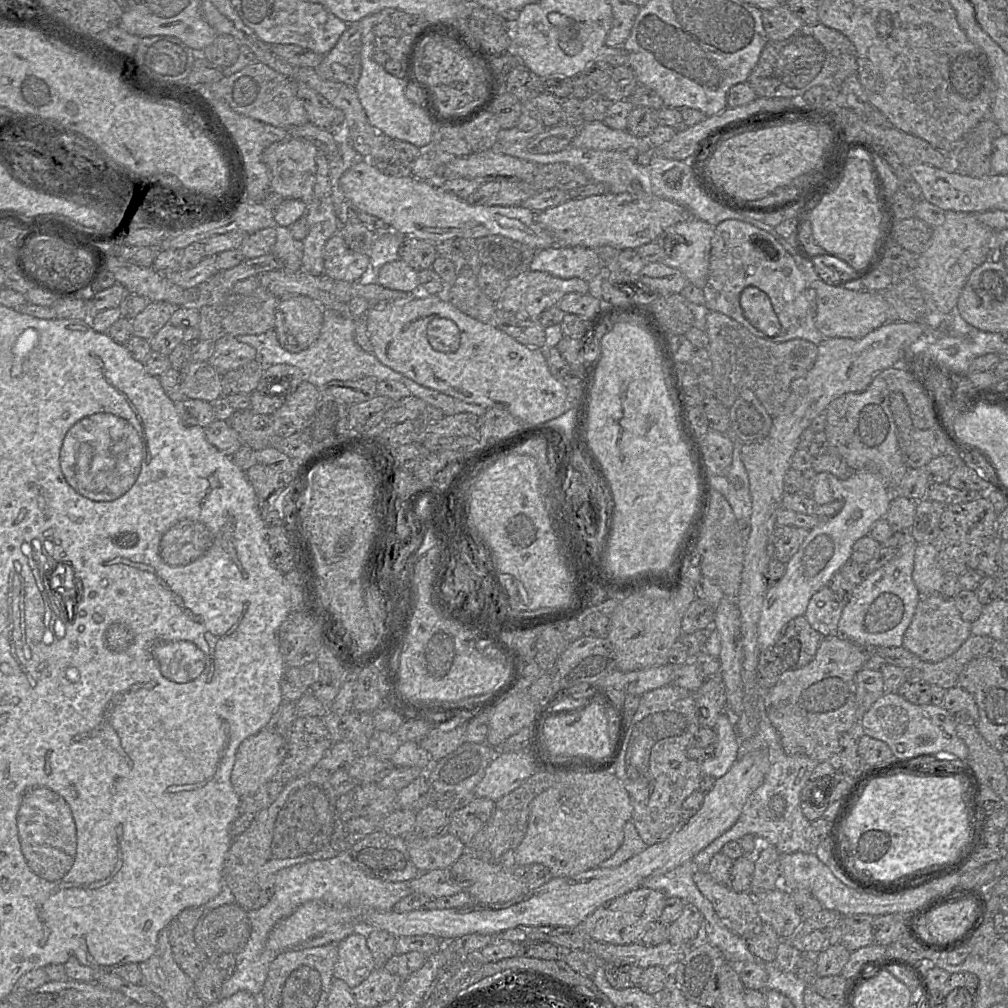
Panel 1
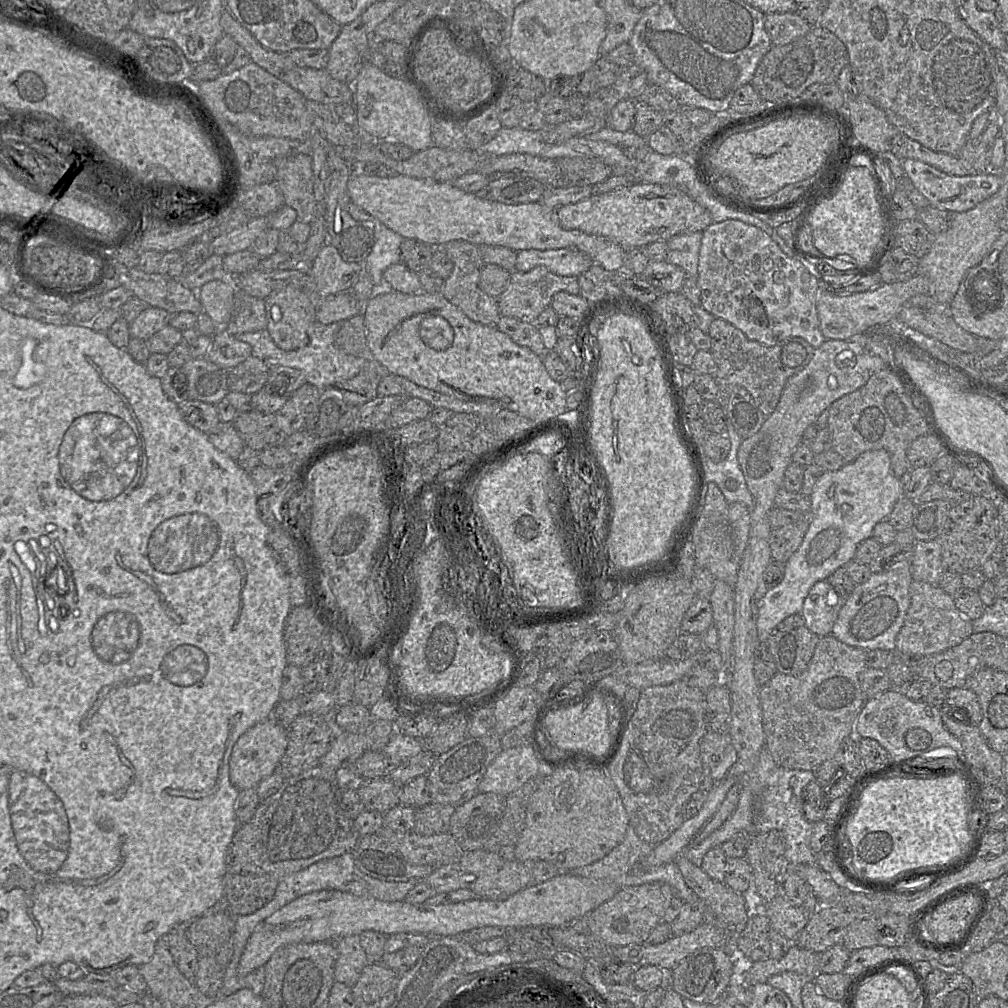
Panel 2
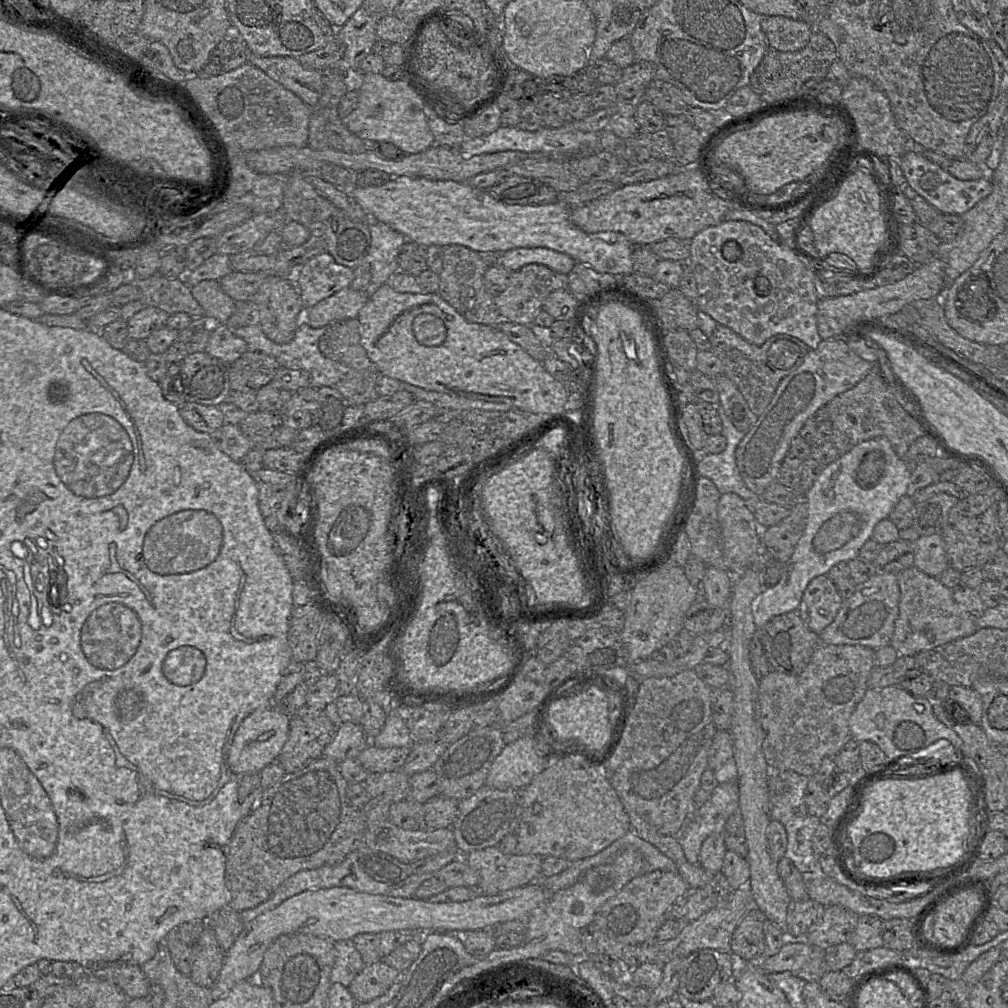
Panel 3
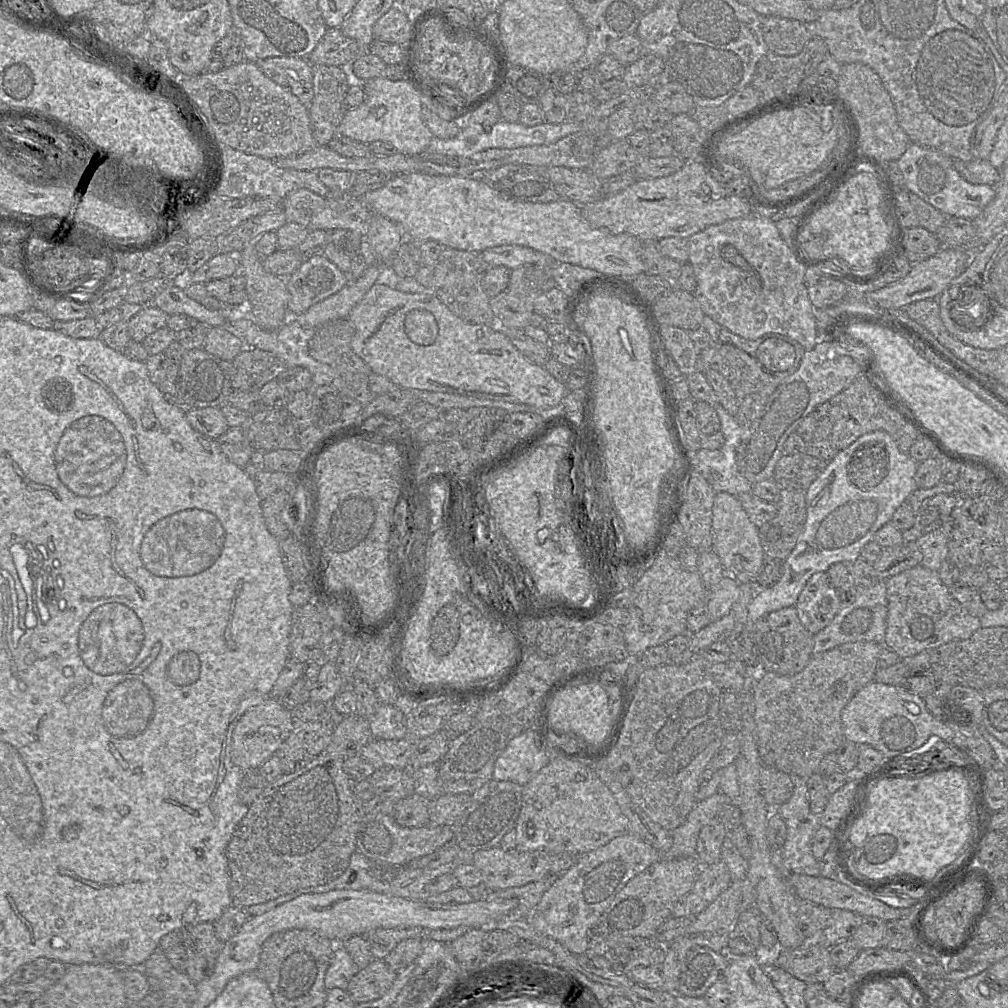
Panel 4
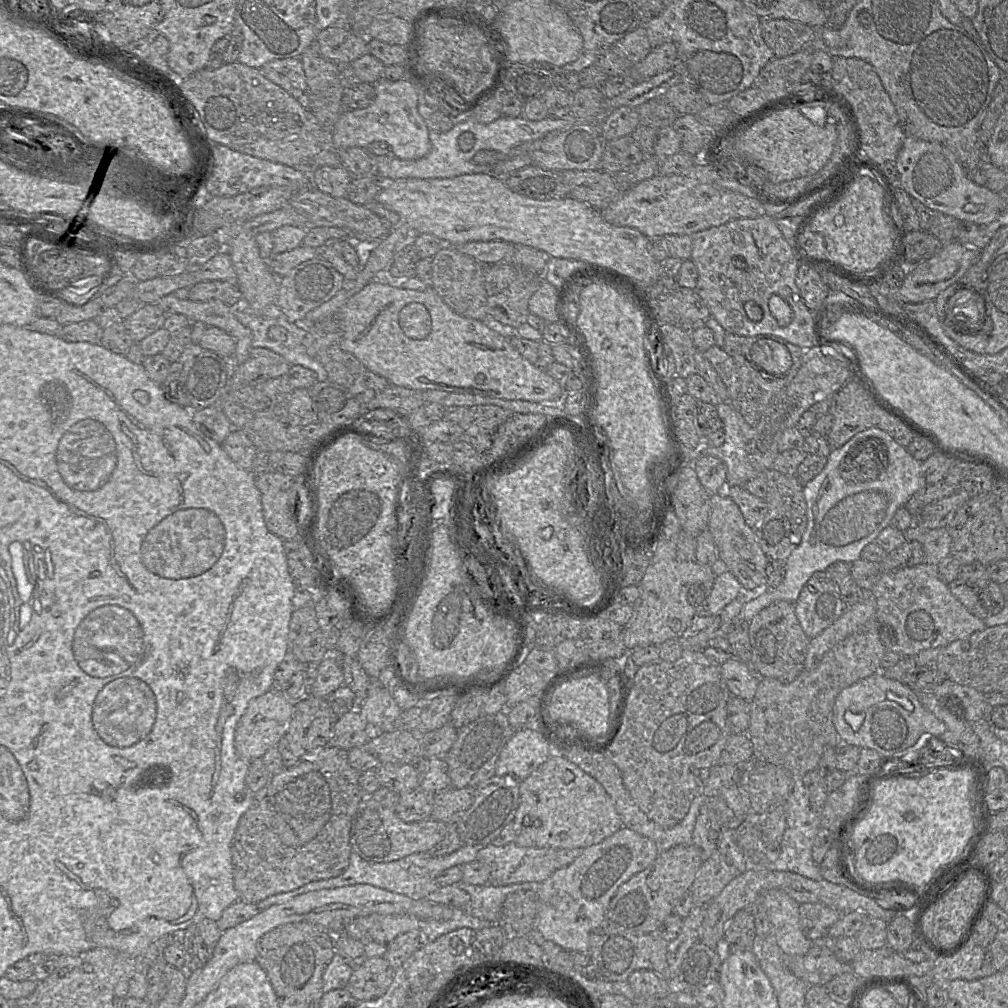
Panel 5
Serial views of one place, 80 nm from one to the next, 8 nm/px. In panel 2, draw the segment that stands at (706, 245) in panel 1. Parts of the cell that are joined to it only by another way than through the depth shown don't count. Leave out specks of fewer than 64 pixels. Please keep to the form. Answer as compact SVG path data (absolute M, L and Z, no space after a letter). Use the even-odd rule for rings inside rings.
M702 232L685 233L667 241L666 262L682 268L687 276L697 277Z

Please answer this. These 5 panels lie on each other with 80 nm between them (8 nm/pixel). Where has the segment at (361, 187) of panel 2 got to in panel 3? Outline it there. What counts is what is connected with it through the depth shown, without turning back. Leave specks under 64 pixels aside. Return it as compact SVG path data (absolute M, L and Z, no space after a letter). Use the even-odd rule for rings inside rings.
M398 176L380 186L342 189L370 217L400 232L406 240L423 246L462 245L481 255L503 253L515 248L552 249L571 256L576 263L585 264L602 274L624 277L633 273L633 244L623 236L599 233L588 234L570 220L571 207L554 202L549 204L508 204L495 198L489 190L480 190L467 182L430 180L421 177Z

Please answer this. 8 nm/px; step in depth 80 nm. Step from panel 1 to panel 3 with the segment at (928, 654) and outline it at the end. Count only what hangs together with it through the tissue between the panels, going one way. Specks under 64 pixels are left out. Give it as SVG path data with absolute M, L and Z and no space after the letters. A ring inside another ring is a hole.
M912 566L897 575L900 590L899 613L894 623L890 646L899 656L916 654L972 635L978 629L976 621L952 597L952 589Z

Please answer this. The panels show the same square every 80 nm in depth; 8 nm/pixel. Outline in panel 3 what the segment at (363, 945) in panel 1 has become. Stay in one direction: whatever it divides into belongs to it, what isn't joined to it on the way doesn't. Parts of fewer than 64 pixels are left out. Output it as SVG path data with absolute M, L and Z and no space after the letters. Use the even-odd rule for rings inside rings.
M352 939L334 942L336 959L331 971L331 983L340 983L349 987L354 977L364 968L365 964Z

